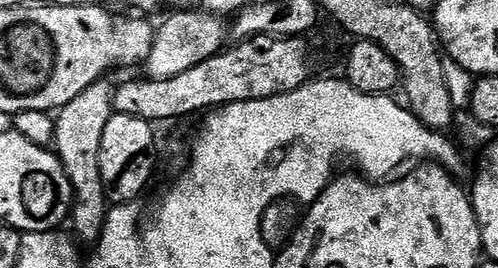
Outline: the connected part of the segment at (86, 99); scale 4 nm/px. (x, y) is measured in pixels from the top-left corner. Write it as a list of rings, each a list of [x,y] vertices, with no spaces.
[[[101,79],[86,87],[82,95],[78,95],[66,107],[62,107],[54,117],[54,152],[60,158],[62,167],[70,179],[72,200],[74,202],[70,214],[71,232],[85,246],[95,246],[102,235],[102,227],[108,218],[110,202],[106,195],[106,187],[102,183],[102,134],[106,131],[106,123],[110,123],[112,114],[113,82]]]

